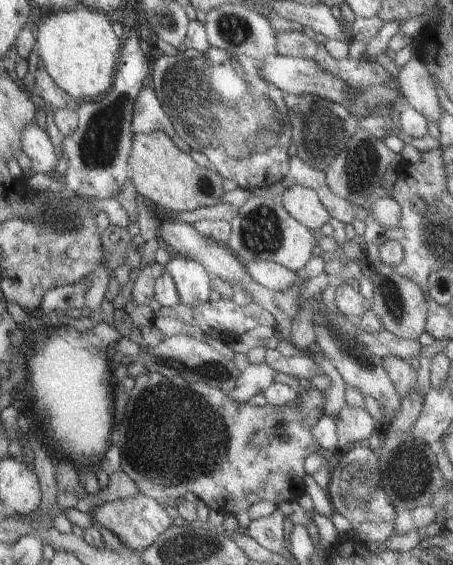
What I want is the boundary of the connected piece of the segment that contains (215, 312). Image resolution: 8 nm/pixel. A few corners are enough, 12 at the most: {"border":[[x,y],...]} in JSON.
{"border":[[250,300],[180,302],[153,313],[196,325],[232,344],[255,327],[277,327],[274,314]]}

